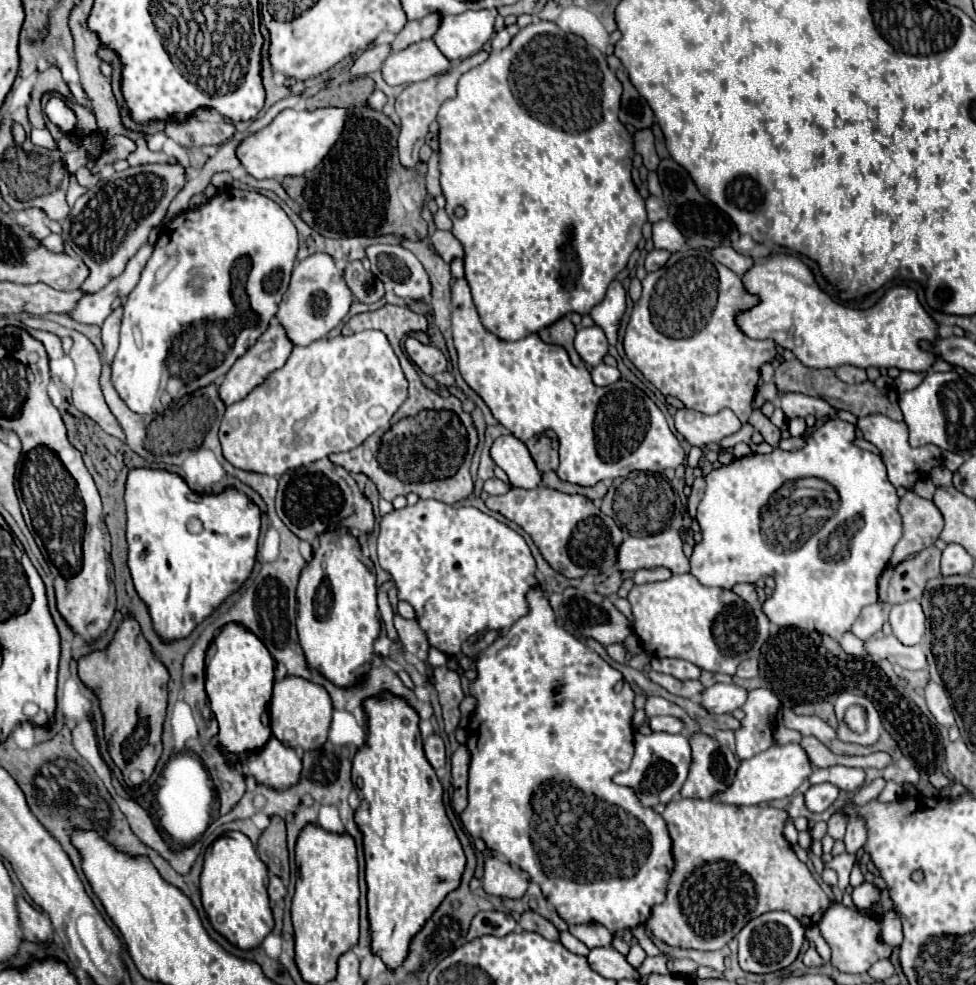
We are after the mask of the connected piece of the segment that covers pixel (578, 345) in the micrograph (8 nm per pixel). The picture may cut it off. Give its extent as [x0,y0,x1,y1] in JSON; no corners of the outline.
[575,326,609,366]

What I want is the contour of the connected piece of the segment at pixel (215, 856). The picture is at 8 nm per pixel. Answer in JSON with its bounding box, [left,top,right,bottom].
[201,832,275,950]

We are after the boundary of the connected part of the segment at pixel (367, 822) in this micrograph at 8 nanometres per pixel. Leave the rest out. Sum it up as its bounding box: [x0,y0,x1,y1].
[353,694,465,968]

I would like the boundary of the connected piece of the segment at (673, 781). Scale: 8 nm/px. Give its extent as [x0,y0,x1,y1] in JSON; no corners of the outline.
[613,732,691,808]

